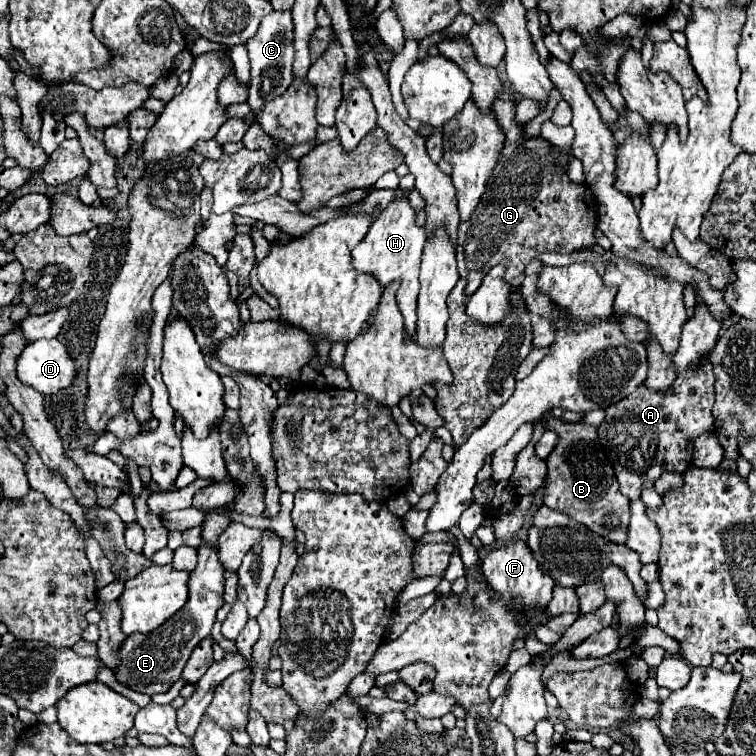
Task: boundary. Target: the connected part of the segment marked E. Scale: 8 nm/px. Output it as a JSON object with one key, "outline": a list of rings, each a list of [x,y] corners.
{"outline":[[[209,513],[203,523],[205,533],[205,545],[199,547],[199,563],[191,571],[189,577],[189,599],[183,609],[179,609],[169,621],[165,621],[161,627],[157,627],[153,633],[133,633],[127,637],[123,647],[119,649],[121,667],[115,673],[117,681],[131,687],[133,691],[155,695],[155,693],[167,693],[169,687],[181,677],[181,671],[191,655],[191,651],[197,647],[197,643],[205,637],[209,637],[211,627],[215,623],[215,613],[223,605],[223,565],[219,561],[219,549],[217,539],[223,533],[223,529],[231,523],[231,519],[225,513]]]}

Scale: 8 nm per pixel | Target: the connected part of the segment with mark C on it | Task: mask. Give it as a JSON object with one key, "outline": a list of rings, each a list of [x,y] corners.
{"outline":[[[273,11],[269,13],[261,25],[255,37],[251,37],[245,43],[249,51],[251,61],[251,87],[249,87],[249,107],[259,113],[261,105],[265,105],[267,99],[275,99],[281,93],[285,93],[289,81],[293,81],[293,57],[295,57],[295,45],[293,45],[293,17],[291,11]]]}

